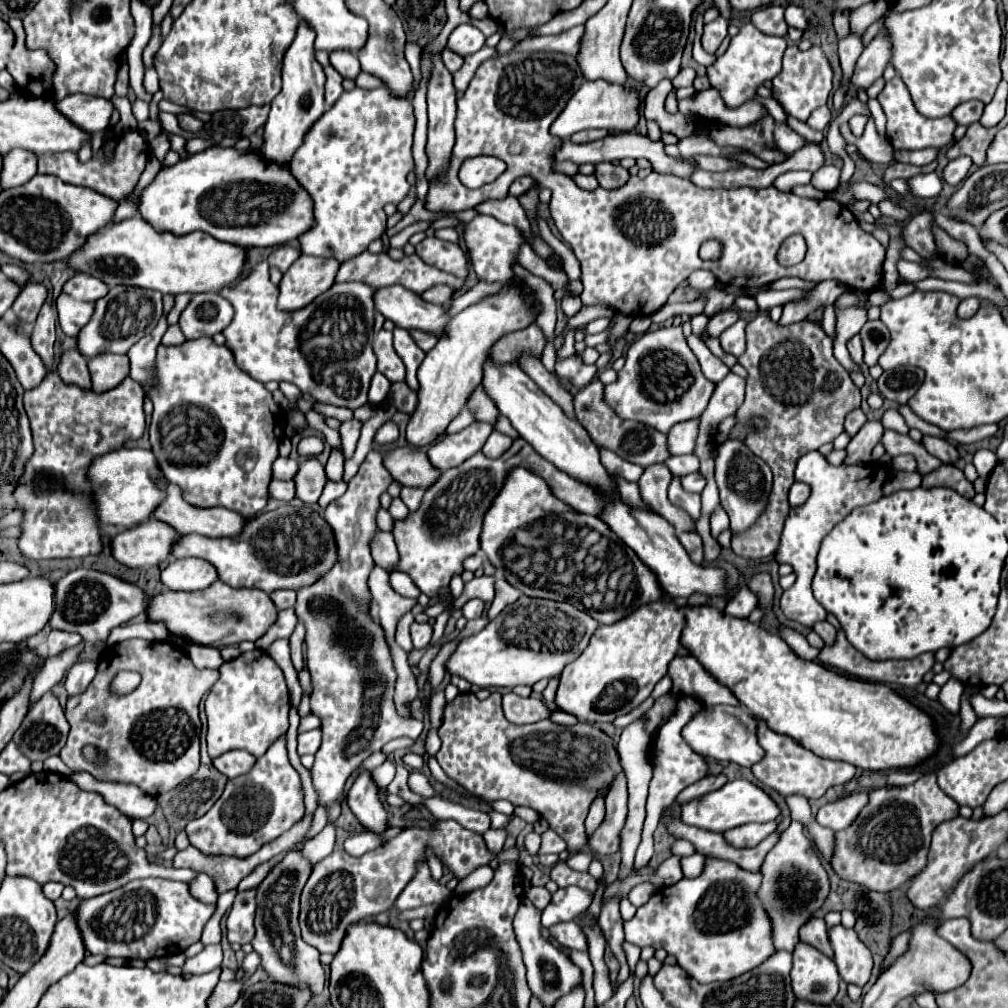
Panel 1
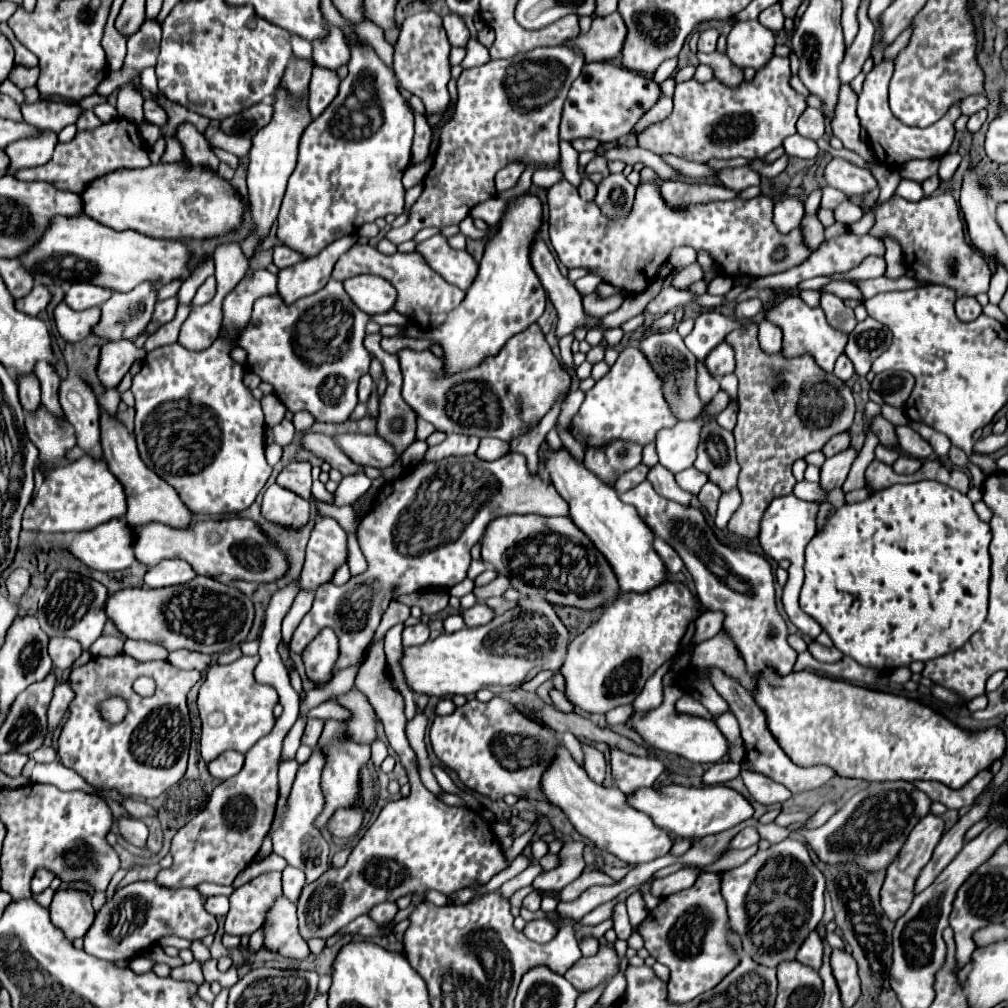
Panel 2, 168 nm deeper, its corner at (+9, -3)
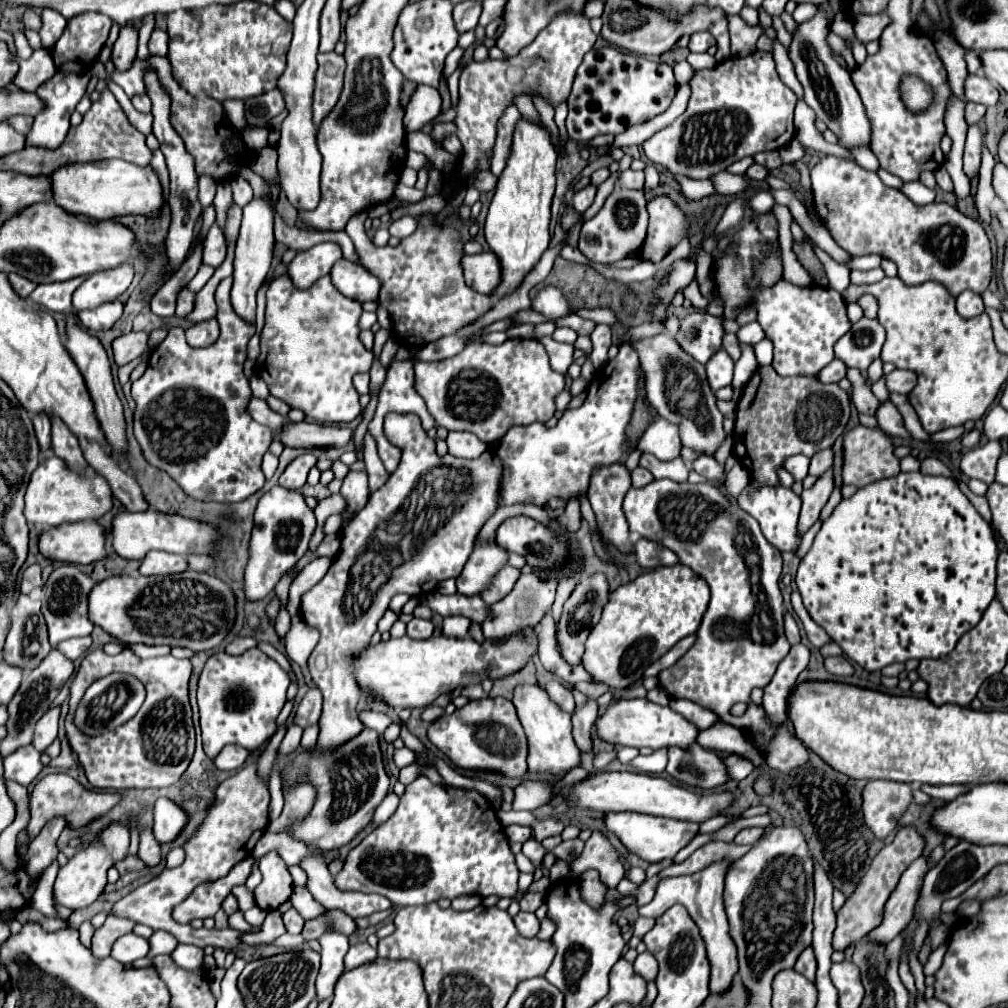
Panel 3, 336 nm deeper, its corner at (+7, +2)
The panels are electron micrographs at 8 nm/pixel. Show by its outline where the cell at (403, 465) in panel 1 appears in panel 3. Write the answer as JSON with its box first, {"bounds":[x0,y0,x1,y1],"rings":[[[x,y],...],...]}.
{"bounds":[278,423,354,449],"rings":[[[292,423],[288,431],[280,431],[278,439],[296,449],[328,449],[328,447],[344,447],[350,443],[354,431],[348,427],[336,425],[320,425],[320,423]]]}

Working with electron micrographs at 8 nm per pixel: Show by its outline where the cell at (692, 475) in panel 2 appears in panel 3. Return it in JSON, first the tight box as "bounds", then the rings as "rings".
{"bounds":[690,455,724,481],"rings":[[[706,455],[698,457],[696,461],[692,461],[690,467],[692,467],[692,471],[696,471],[698,475],[702,475],[708,481],[716,481],[724,473],[724,467],[714,457],[706,457]]]}

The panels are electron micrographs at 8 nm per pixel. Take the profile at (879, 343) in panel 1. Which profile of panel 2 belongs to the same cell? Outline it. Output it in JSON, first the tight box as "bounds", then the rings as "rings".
{"bounds":[844,318,892,376],"rings":[[[866,318],[858,322],[856,328],[850,332],[848,344],[844,354],[854,364],[854,372],[858,376],[866,376],[870,372],[872,362],[892,344],[892,334],[888,328],[874,318]]]}

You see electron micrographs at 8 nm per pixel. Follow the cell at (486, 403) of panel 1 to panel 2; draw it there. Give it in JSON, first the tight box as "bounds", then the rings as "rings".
{"bounds":[398,324,570,442],"rings":[[[538,324],[510,338],[498,356],[482,360],[478,368],[458,372],[458,376],[438,376],[438,372],[442,372],[442,358],[432,352],[402,350],[398,358],[404,374],[404,400],[422,420],[446,434],[492,436],[510,442],[540,422],[556,400],[570,390],[570,374],[552,354]]]}

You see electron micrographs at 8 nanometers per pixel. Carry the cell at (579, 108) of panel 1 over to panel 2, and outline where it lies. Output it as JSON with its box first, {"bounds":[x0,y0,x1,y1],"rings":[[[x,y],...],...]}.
{"bounds":[560,62,662,142],"rings":[[[588,62],[570,86],[560,122],[560,138],[566,142],[576,138],[616,142],[632,130],[632,126],[660,100],[660,96],[662,90],[652,78],[630,72],[612,62]]]}

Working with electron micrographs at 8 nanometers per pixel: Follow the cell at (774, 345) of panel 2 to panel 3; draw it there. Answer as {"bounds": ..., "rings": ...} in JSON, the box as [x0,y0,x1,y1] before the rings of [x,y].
{"bounds":[754,337,772,365],"rings":[[[768,337],[762,339],[760,343],[756,343],[754,351],[756,351],[756,359],[758,359],[760,365],[770,365],[772,363],[772,341]]]}

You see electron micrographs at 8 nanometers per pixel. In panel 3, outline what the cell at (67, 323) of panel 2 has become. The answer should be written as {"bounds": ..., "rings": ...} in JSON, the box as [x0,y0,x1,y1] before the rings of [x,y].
{"bounds":[78,299,124,331],"rings":[[[114,299],[114,301],[108,301],[104,305],[96,307],[96,309],[90,309],[90,311],[78,311],[78,319],[88,331],[110,329],[122,315],[122,307],[124,305],[118,299]]]}

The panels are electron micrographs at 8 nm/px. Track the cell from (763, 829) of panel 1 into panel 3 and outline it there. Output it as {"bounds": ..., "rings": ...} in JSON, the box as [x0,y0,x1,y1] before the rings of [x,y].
{"bounds":[734,827,764,845],"rings":[[[760,827],[742,829],[742,831],[734,837],[734,843],[736,843],[736,845],[754,845],[754,843],[760,839],[762,833],[764,833],[764,829],[760,829]]]}

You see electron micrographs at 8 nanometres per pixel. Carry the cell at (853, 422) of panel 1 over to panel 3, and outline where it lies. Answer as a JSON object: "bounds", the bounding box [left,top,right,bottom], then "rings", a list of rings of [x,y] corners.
{"bounds":[810,447,834,477],"rings":[[[832,447],[822,449],[822,451],[818,451],[818,453],[812,457],[810,473],[816,475],[816,477],[820,477],[832,463],[834,463],[834,449],[832,449]]]}

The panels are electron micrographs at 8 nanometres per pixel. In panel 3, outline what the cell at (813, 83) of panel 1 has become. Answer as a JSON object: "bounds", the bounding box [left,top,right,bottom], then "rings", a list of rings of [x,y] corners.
{"bounds":[642,51,798,179],"rings":[[[756,51],[748,57],[730,57],[712,69],[696,71],[688,85],[692,89],[688,109],[672,125],[660,129],[642,143],[646,157],[666,171],[688,175],[692,179],[708,179],[710,175],[724,171],[736,159],[780,149],[794,139],[794,107],[798,97],[780,81],[772,53]]]}

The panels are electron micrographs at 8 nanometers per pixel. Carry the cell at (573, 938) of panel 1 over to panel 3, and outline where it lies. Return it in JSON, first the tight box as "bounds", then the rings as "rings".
{"bounds":[514,911,540,937],"rings":[[[520,911],[520,913],[514,917],[514,923],[516,923],[520,935],[524,935],[524,937],[536,937],[538,931],[540,931],[540,921],[538,921],[538,917],[536,917],[534,913],[524,913],[524,911]]]}

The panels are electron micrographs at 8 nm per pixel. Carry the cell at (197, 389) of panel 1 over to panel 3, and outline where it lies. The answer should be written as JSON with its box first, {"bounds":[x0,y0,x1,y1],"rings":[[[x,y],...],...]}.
{"bounds":[132,277,272,503],"rings":[[[226,277],[215,292],[220,337],[214,345],[194,349],[186,343],[182,327],[170,329],[168,337],[150,353],[148,369],[144,375],[132,383],[132,399],[136,401],[134,437],[142,447],[144,459],[150,465],[166,471],[188,497],[198,501],[240,503],[254,495],[266,481],[262,471],[262,455],[272,443],[272,431],[256,423],[248,413],[252,389],[242,373],[242,365],[246,361],[246,345],[256,333],[256,323],[250,323],[236,315],[230,303],[230,289],[232,277]]]}

